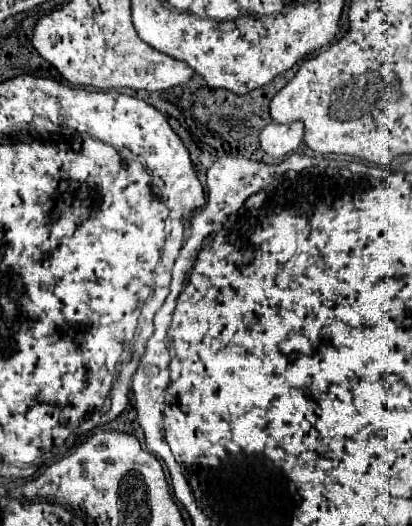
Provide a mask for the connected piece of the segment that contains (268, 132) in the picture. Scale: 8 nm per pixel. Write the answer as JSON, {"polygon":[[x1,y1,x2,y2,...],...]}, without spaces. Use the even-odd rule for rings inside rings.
{"polygon":[[270,122,260,132,260,146,268,156,282,158,294,152,302,144,302,134,304,134,304,124,300,122,292,122,292,124]]}

